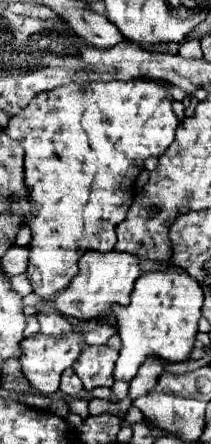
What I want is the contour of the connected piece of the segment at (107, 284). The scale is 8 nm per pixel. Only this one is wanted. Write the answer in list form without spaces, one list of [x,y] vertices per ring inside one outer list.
[[[116,250],[106,252],[106,254],[88,252],[80,258],[78,266],[80,266],[80,270],[78,270],[76,278],[72,278],[68,288],[64,288],[60,294],[56,294],[56,298],[48,298],[48,300],[52,300],[56,310],[60,310],[64,316],[70,316],[76,320],[96,320],[96,318],[104,318],[112,304],[126,306],[130,302],[132,286],[134,286],[136,278],[140,276],[136,256],[120,254]]]

